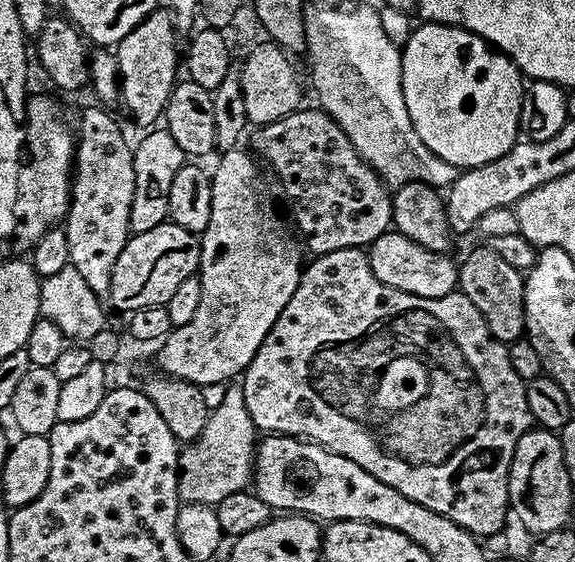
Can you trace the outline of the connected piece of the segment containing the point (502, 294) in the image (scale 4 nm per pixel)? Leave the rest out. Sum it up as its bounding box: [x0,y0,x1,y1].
[458,245,527,345]

